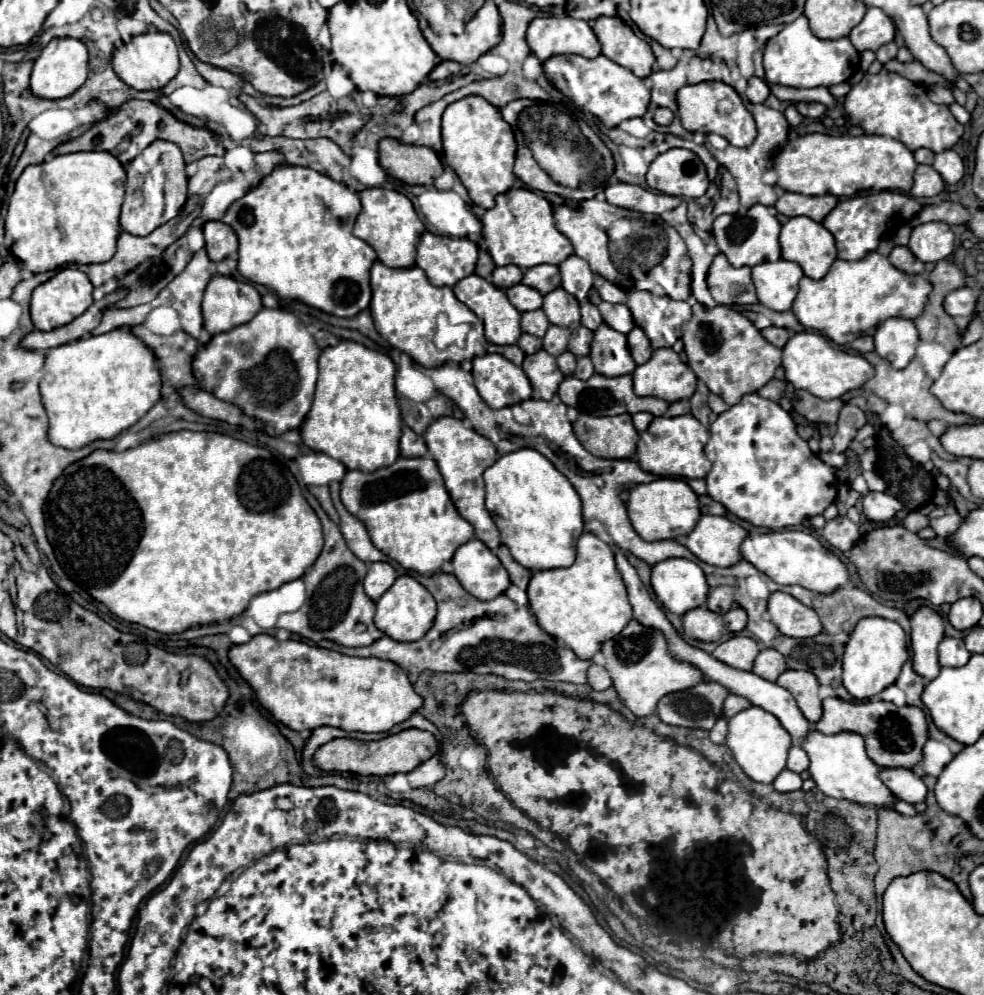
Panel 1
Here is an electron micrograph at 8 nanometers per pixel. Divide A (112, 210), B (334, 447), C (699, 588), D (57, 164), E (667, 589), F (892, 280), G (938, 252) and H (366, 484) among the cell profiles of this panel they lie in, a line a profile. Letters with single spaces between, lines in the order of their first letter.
A D
B
C E
F
G
H

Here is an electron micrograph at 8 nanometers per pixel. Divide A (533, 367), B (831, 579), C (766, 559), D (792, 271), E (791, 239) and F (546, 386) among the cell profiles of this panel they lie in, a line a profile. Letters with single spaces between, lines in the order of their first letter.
A F
B C
D
E

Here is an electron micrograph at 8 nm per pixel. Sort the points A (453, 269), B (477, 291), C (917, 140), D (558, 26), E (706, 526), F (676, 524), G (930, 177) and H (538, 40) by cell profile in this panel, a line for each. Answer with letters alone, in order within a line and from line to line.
A
B
C
D H
E
F
G

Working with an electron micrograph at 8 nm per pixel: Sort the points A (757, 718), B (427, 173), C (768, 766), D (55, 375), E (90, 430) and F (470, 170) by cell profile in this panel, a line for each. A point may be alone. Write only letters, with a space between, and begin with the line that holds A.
A C
B
D E
F

